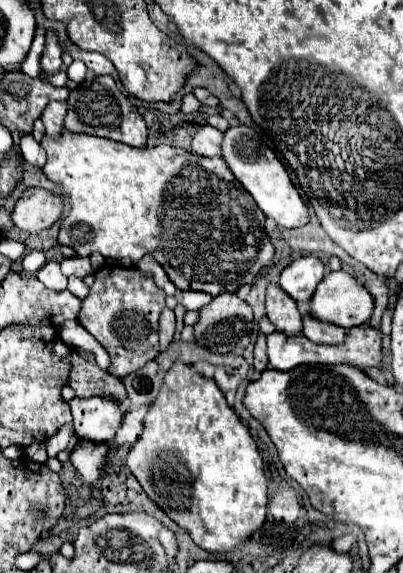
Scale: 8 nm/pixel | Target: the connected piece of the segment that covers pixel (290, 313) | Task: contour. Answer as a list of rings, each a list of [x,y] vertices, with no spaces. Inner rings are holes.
[[[270,285],[266,291],[266,315],[276,329],[288,337],[302,333],[302,313],[292,297],[288,297],[278,285]]]

